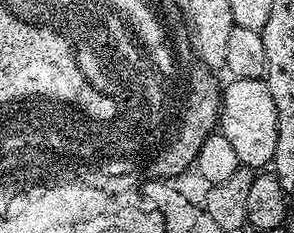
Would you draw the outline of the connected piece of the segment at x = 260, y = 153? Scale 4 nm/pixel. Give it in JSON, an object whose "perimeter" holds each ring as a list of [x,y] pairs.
{"perimeter":[[[232,79],[223,84],[218,131],[230,141],[243,166],[264,169],[271,164],[274,145],[278,145],[278,113],[263,79]]]}

